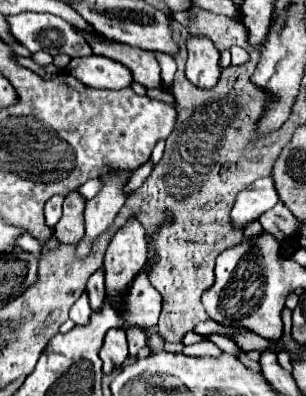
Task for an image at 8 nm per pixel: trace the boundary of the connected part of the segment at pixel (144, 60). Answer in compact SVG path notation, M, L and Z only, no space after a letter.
M85 36L85 38L91 44L93 54L101 54L101 56L107 56L111 60L125 64L131 70L133 80L139 82L141 86L145 86L147 90L149 88L163 90L159 64L149 50L141 50L141 48L127 46L127 44L117 44L111 40L97 40L91 36Z

